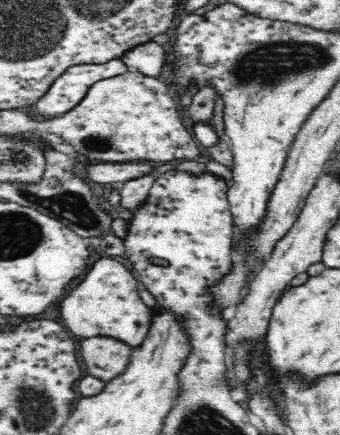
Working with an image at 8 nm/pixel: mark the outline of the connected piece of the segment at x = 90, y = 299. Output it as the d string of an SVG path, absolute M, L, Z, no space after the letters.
M107 257L97 259L91 265L87 275L59 303L59 311L68 331L76 337L104 335L121 340L131 348L147 339L153 316L153 310L139 299L135 277L121 263Z

